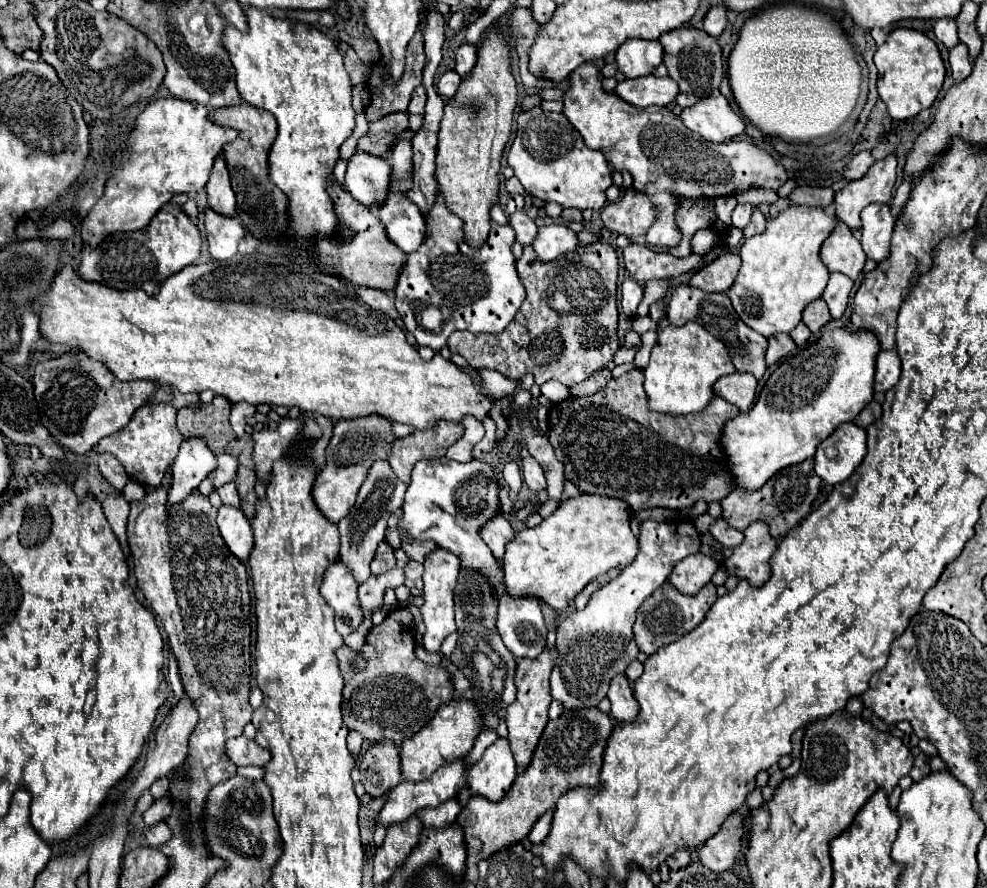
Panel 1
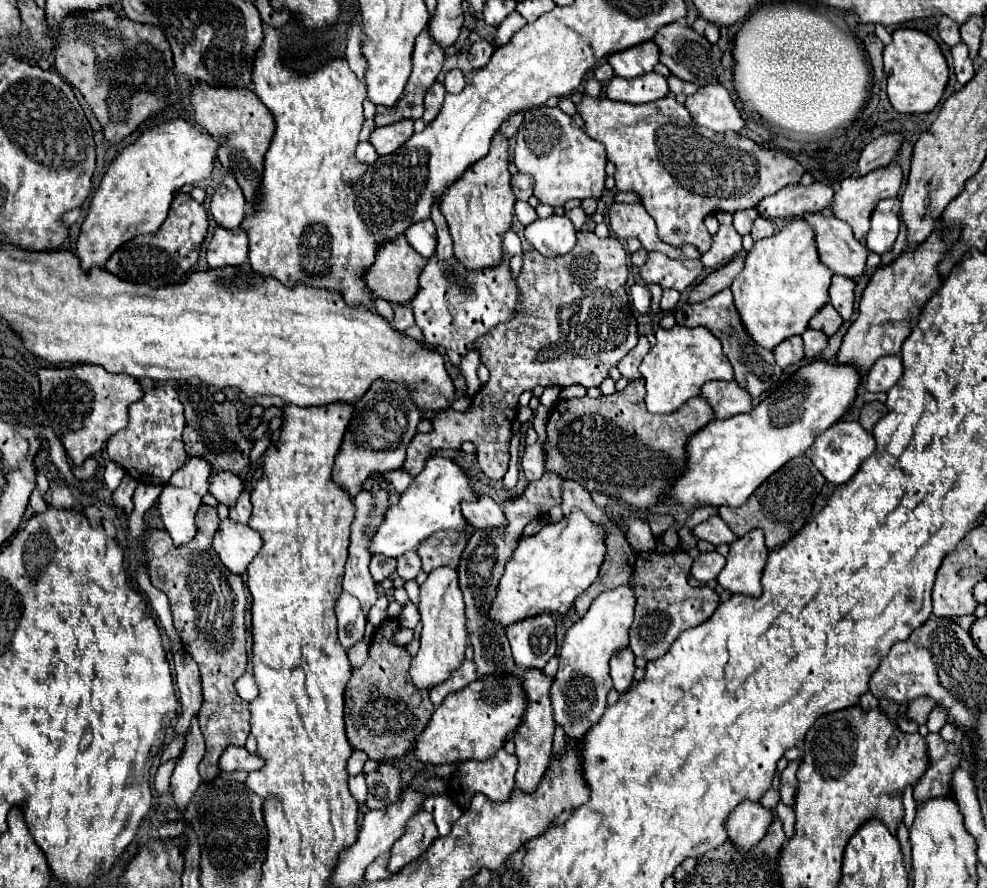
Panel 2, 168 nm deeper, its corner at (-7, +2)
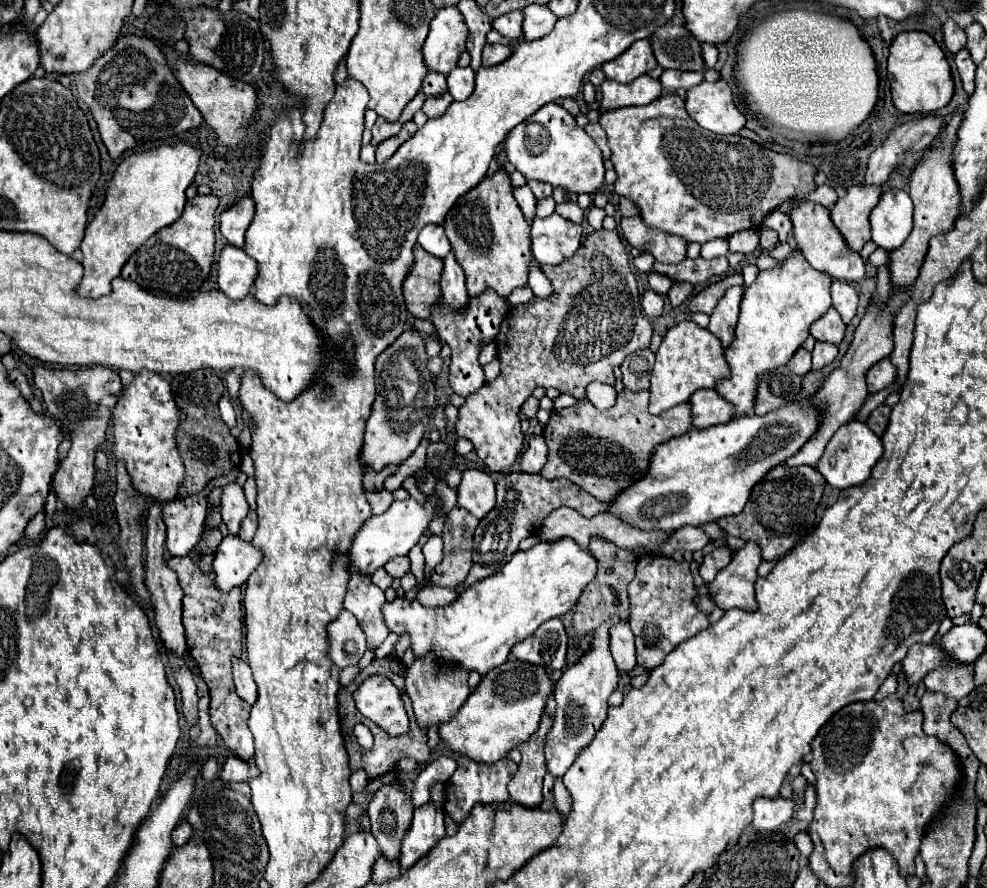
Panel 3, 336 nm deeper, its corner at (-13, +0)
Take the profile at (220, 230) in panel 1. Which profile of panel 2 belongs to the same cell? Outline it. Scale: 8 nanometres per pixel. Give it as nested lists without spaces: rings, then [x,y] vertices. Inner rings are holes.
[[[216,229],[212,241],[208,243],[206,259],[210,267],[242,265],[248,259],[248,237],[242,229]]]

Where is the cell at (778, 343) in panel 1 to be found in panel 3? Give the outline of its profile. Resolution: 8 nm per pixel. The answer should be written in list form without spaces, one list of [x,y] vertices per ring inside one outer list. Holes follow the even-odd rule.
[[[808,337],[802,345],[800,345],[800,349],[796,351],[796,355],[788,361],[788,369],[790,371],[794,371],[796,375],[806,375],[808,371],[810,371],[810,353],[812,353],[812,349],[814,349],[814,339],[812,337]]]

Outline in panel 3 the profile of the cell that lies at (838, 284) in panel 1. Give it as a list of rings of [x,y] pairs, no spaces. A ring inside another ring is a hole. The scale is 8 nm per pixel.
[[[832,281],[830,293],[832,293],[832,307],[840,313],[844,323],[850,323],[858,307],[858,293],[854,291],[854,287],[846,281]]]

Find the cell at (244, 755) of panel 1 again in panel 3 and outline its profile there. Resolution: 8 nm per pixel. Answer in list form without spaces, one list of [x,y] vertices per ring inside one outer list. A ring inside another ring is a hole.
[[[228,757],[226,763],[222,765],[220,771],[220,781],[226,783],[234,783],[234,781],[248,781],[252,777],[256,777],[260,771],[254,765],[248,765],[246,761],[242,761],[240,757]]]

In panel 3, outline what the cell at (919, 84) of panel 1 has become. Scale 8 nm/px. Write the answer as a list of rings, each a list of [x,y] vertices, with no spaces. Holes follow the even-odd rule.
[[[906,31],[894,37],[888,55],[892,103],[900,113],[934,113],[948,105],[954,93],[950,65],[938,43],[924,31]]]

